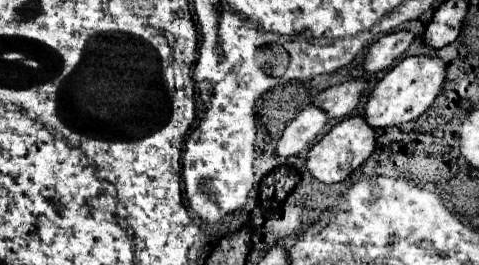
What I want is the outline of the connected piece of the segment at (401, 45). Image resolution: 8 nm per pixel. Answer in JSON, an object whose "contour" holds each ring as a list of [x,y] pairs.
{"contour":[[[396,31],[396,33],[388,33],[382,35],[378,41],[374,41],[364,57],[364,71],[374,75],[378,71],[386,71],[390,69],[396,59],[400,59],[404,55],[404,51],[408,49],[408,45],[412,43],[414,35],[410,31]]]}

